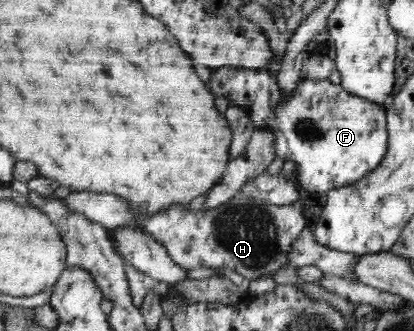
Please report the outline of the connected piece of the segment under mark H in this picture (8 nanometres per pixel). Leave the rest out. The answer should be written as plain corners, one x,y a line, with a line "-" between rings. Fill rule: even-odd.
238,195
210,212
172,208
145,222
145,232
166,246
168,254
179,266
187,270
200,267
231,269
242,275
246,284
288,269
288,251
305,229
305,221
300,202
277,206

